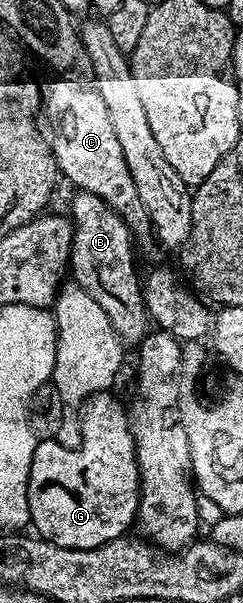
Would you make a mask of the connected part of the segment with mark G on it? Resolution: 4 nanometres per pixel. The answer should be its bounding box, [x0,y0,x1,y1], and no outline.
[28,392,140,550]

